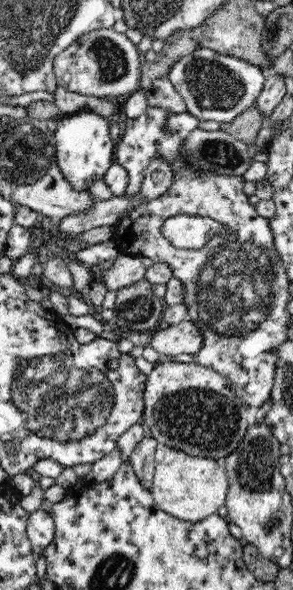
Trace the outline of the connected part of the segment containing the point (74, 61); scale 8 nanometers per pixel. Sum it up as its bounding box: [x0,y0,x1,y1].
[53,28,141,99]

